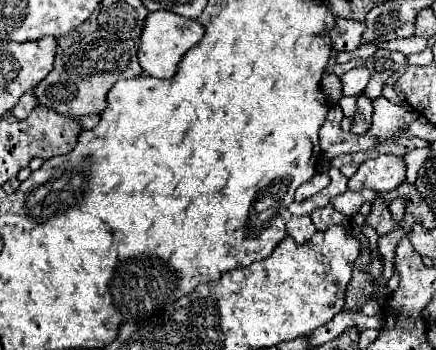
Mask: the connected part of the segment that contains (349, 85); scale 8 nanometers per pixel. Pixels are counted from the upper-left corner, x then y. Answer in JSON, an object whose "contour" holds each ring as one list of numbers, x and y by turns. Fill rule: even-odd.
{"contour":[[352,68,340,76,342,82,342,96,358,96,364,92,368,84,370,72,366,68]]}

